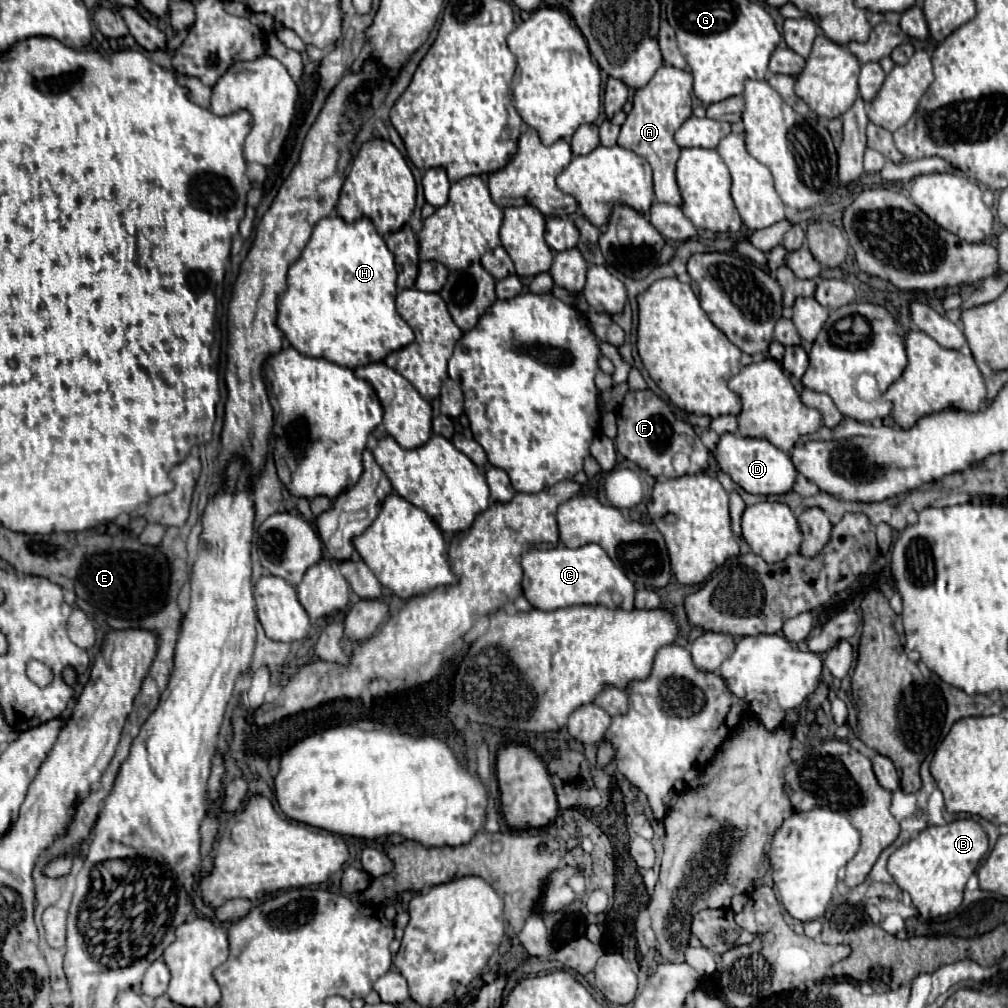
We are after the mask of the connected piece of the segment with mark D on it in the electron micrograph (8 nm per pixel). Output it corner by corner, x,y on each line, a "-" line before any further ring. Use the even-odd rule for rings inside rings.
723,434
717,444
717,462
721,470
727,472
749,494
779,496
791,492
797,478
797,468
793,466
789,454
785,454
765,438
743,438
737,434

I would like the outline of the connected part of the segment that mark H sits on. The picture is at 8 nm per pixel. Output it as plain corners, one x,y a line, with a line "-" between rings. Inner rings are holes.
339,216
323,218
313,228
309,244
301,252
299,260
289,268
287,290
279,296
277,328
281,328
289,344
303,356
325,356
325,360
333,360
335,364
351,370
371,362
383,362
385,356
415,340
413,330
395,310
395,280
395,258
385,246
383,238
375,232
371,220
361,218
347,224

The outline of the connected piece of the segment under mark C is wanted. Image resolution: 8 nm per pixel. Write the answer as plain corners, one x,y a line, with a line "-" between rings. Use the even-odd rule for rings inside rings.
585,544
581,548
557,546
551,550
531,548
521,556
523,594
531,606
539,610
557,610
573,604
607,604
611,608
633,608
633,582
621,572
599,544

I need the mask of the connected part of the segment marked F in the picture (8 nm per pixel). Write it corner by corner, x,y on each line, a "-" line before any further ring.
651,390
627,392
617,418
615,448
621,456
635,462
639,468
655,478
675,478
673,456
679,452
689,458
687,474
697,474
709,468
709,450
703,446
701,438
697,438
693,426
675,418
669,404

